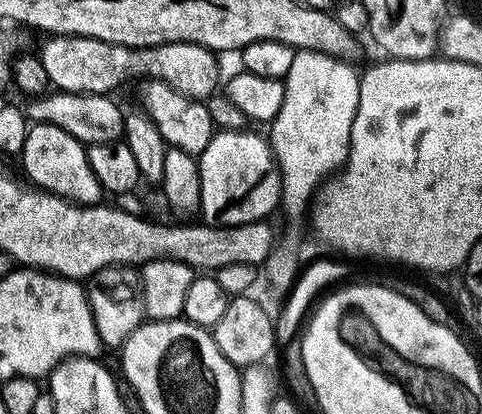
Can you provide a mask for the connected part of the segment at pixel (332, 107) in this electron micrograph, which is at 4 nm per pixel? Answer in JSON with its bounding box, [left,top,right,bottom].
[270,49,360,217]

